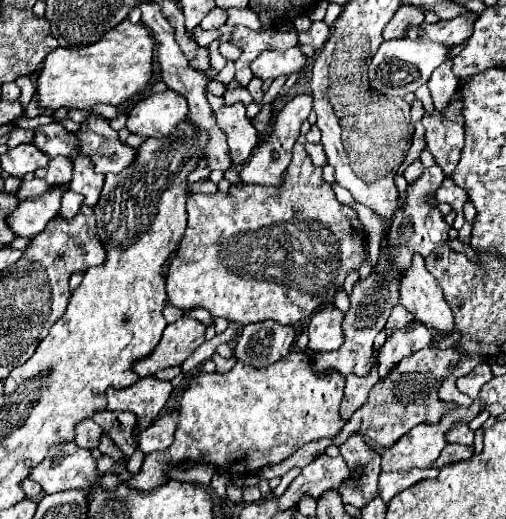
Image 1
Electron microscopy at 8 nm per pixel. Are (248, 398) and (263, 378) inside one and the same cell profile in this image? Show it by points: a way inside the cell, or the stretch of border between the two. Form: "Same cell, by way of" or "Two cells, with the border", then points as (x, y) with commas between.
Same cell, by way of (259, 387)

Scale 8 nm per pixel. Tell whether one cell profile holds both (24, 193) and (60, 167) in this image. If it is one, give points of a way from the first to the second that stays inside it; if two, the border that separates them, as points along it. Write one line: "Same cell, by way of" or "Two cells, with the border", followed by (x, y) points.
Two cells, with the border (35, 178), (43, 179), (44, 181), (47, 181), (50, 185), (53, 185), (54, 187)

